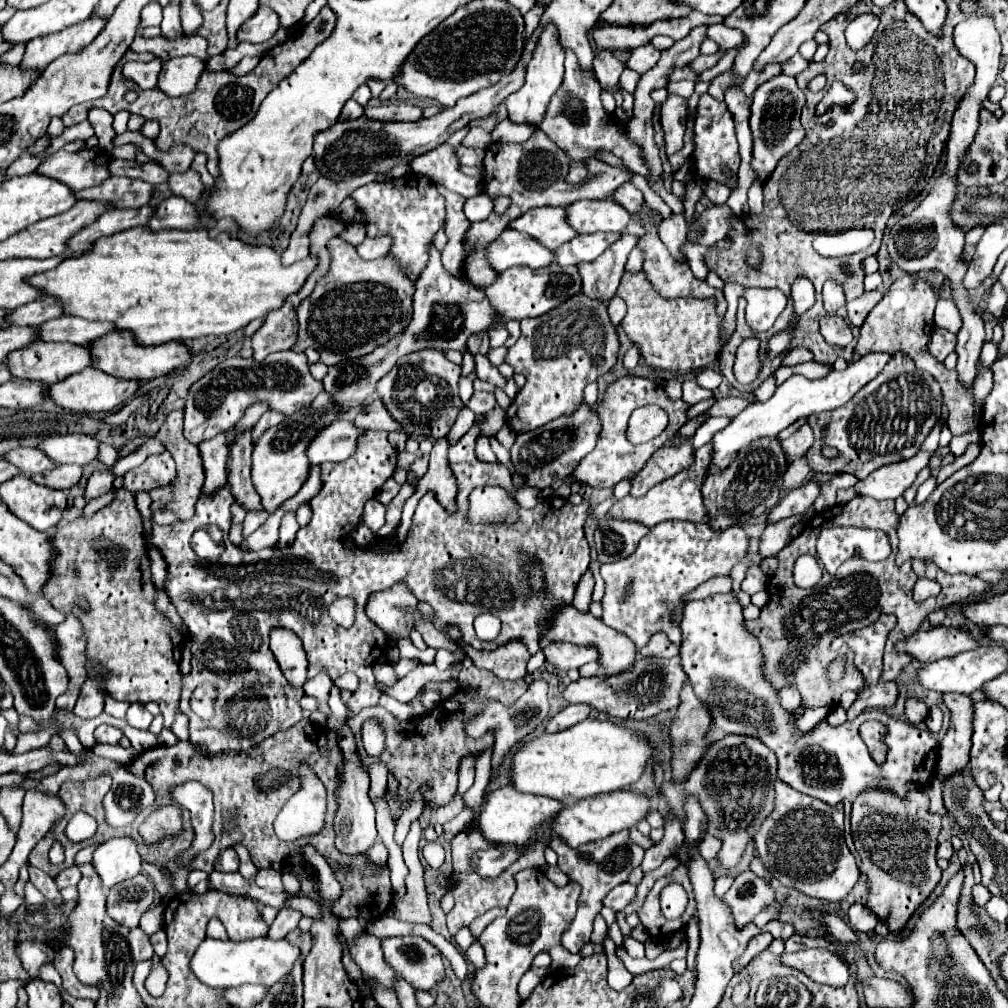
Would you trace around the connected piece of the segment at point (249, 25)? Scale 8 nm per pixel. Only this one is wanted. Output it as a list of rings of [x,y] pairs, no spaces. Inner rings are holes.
[[[261,6],[253,18],[249,18],[239,30],[239,42],[267,42],[279,30],[279,16],[271,8]]]

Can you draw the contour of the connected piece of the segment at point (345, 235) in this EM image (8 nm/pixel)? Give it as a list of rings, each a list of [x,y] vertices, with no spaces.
[[[353,222],[339,234],[339,238],[351,246],[359,246],[365,240],[365,226],[359,222]]]

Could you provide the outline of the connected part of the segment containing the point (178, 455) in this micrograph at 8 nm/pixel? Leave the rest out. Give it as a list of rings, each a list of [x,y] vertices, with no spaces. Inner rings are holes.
[[[173,410],[167,416],[167,420],[163,422],[163,426],[159,428],[159,432],[155,434],[155,438],[159,438],[163,442],[163,446],[169,450],[169,454],[173,456],[173,460],[177,464],[177,482],[151,492],[151,500],[153,500],[151,510],[153,512],[163,510],[163,506],[167,508],[167,504],[169,504],[169,510],[175,512],[181,520],[189,520],[195,514],[193,510],[195,510],[195,504],[199,500],[201,488],[203,488],[203,482],[205,482],[205,468],[203,468],[203,462],[201,462],[198,446],[187,442],[185,436],[183,436],[183,410]]]

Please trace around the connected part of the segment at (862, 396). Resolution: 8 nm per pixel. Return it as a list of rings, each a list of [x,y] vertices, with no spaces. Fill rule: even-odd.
[[[893,354],[883,372],[861,388],[851,402],[823,414],[811,414],[809,426],[815,432],[815,444],[807,452],[807,462],[813,472],[849,472],[859,480],[867,478],[875,468],[895,464],[915,456],[939,414],[943,412],[941,390],[929,372],[917,370],[905,354]],[[823,426],[825,444],[835,448],[837,458],[823,458]]]

